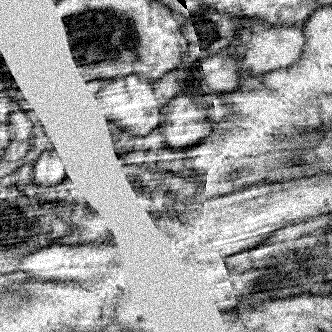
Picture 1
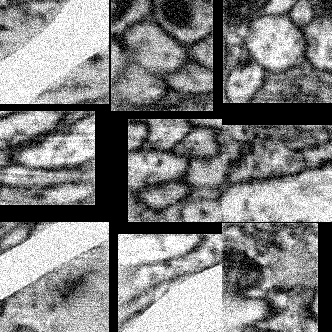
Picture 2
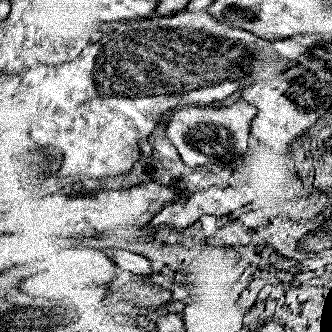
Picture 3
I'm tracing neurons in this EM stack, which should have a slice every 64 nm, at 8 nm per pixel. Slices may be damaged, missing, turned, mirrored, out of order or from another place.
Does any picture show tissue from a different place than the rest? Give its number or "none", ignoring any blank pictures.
3

